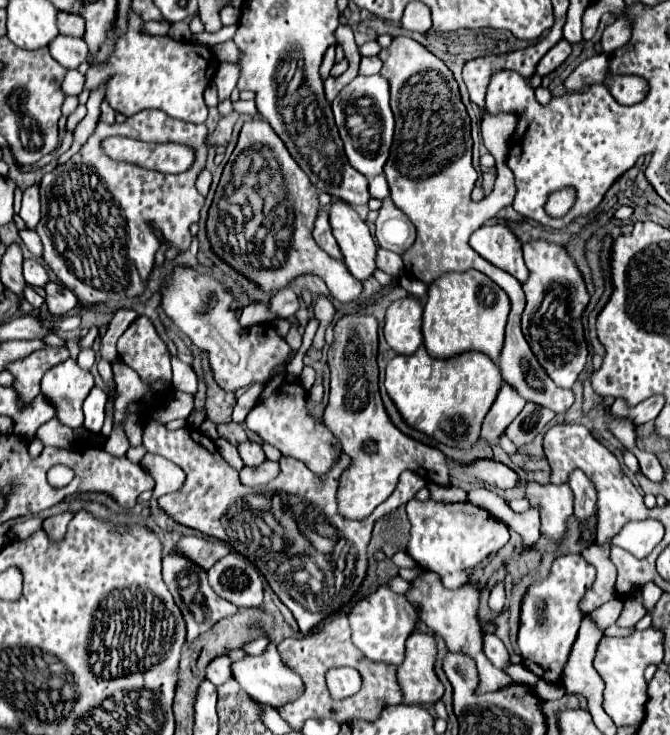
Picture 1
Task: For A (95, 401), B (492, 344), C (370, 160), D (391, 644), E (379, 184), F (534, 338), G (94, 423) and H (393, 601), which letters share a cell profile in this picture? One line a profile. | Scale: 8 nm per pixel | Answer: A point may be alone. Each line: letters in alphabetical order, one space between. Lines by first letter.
A G
B
C
D H
E
F

